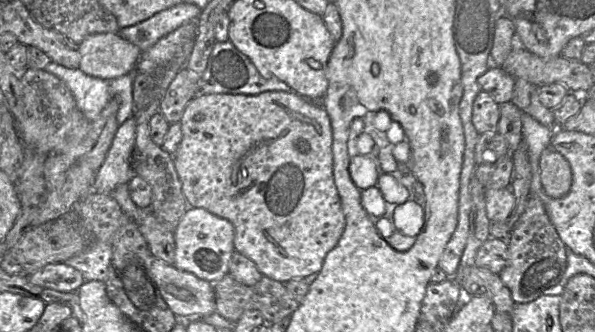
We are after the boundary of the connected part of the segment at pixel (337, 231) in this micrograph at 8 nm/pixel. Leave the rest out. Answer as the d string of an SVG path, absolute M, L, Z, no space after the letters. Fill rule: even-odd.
M266 91L256 95L204 94L199 93L185 108L180 120L182 140L172 155L174 167L181 182L181 189L189 207L203 208L230 221L235 230L234 250L251 259L262 276L287 283L296 278L305 278L319 273L325 256L338 243L345 229L345 216L333 177L332 128L326 110L309 102L296 93Z

